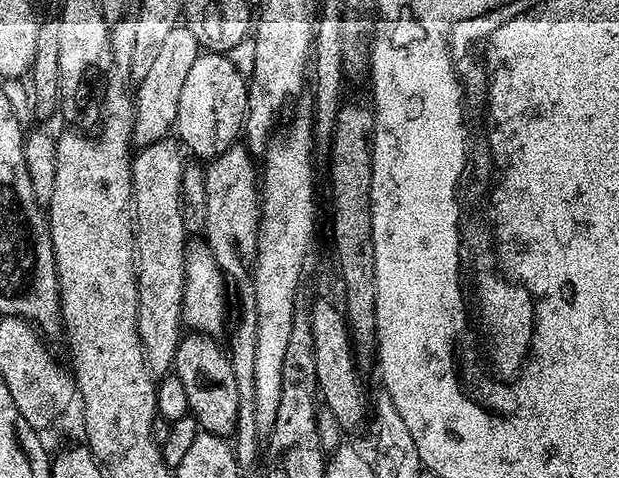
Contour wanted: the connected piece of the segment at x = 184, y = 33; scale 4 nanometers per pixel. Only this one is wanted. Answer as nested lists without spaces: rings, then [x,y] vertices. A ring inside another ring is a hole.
[[[178,25],[175,29],[171,29],[171,34],[166,37],[147,77],[140,79],[135,87],[133,143],[138,148],[166,138],[176,128],[181,90],[187,82],[187,73],[190,72],[191,65],[195,65],[202,51],[201,44],[197,42],[195,33],[191,33],[189,27]]]

